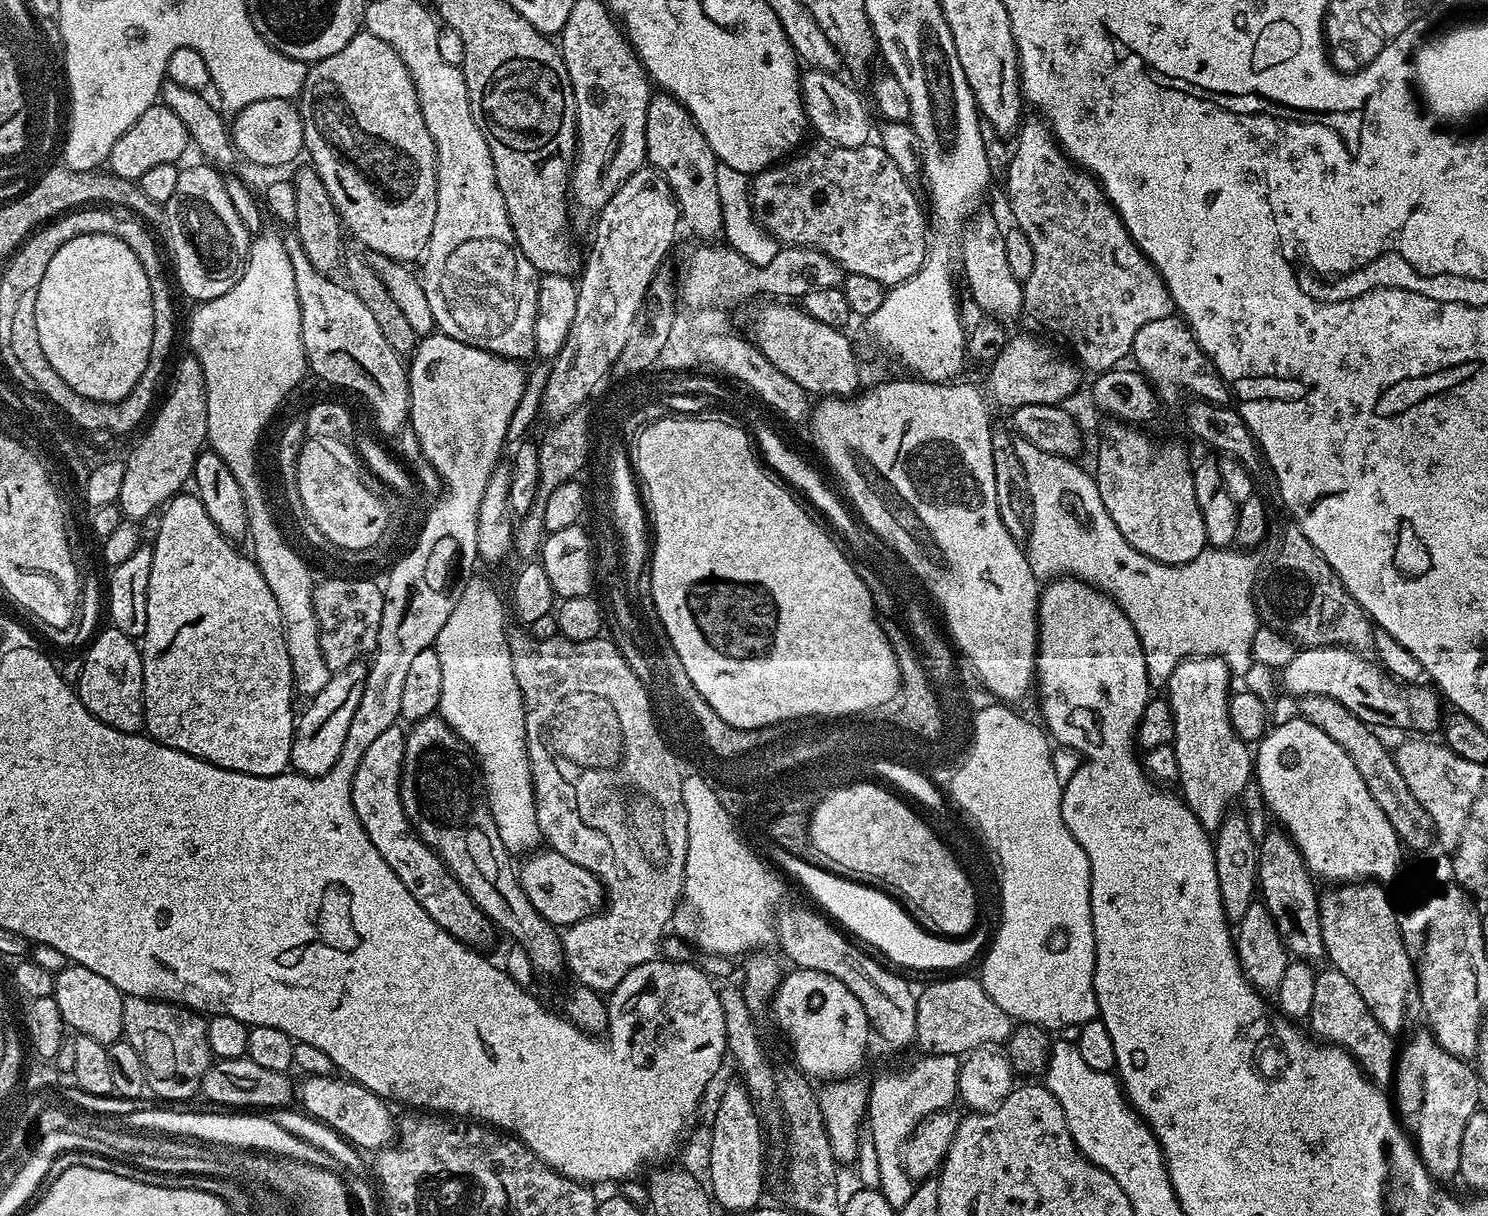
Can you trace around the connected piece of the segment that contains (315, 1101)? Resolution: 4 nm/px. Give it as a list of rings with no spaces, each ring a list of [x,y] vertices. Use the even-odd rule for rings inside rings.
[[[340,1074],[331,1076],[304,1076],[298,1084],[298,1104],[305,1113],[332,1127],[350,1145],[360,1150],[376,1148],[383,1150],[393,1143],[393,1109],[366,1086],[345,1078]],[[300,1100],[300,1103],[299,1103]]]

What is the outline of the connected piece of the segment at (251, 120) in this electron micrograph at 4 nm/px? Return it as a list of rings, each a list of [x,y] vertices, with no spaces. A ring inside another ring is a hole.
[[[270,98],[254,102],[235,113],[233,120],[236,121],[231,121],[230,135],[237,153],[260,168],[280,168],[298,159],[305,151],[304,120],[300,117],[299,107],[292,100]]]

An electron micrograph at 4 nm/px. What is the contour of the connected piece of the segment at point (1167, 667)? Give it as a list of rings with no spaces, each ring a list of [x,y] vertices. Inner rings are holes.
[[[1020,442],[1017,443],[1016,449],[1018,450],[1018,458],[1026,470],[1026,482],[1030,486],[1030,502],[1032,503],[1032,529],[1026,541],[1030,570],[1034,570],[1037,581],[1040,582],[1047,582],[1063,574],[1068,578],[1084,580],[1087,584],[1092,585],[1092,587],[1108,593],[1116,601],[1116,605],[1124,611],[1126,618],[1130,618],[1130,622],[1138,634],[1140,645],[1142,646],[1142,654],[1146,658],[1148,682],[1153,689],[1163,689],[1168,683],[1170,674],[1174,674],[1174,666],[1178,666],[1178,662],[1182,662],[1188,656],[1220,656],[1227,662],[1229,668],[1232,669],[1237,677],[1246,675],[1251,668],[1254,668],[1252,643],[1254,642],[1254,634],[1258,627],[1256,602],[1254,599],[1258,564],[1256,568],[1256,560],[1252,557],[1255,555],[1249,554],[1244,550],[1237,550],[1235,547],[1214,548],[1209,546],[1204,549],[1202,554],[1198,554],[1198,558],[1194,558],[1185,564],[1163,564],[1162,562],[1158,562],[1154,558],[1150,558],[1146,554],[1134,550],[1134,546],[1130,546],[1130,542],[1126,542],[1126,538],[1122,538],[1122,534],[1116,530],[1114,518],[1110,518],[1106,506],[1102,506],[1100,495],[1098,494],[1098,486],[1096,485],[1096,478],[1091,471],[1086,472],[1084,469],[1079,468],[1076,465],[1077,461],[1075,459],[1043,452],[1042,450],[1038,450],[1038,446],[1034,446],[1033,444]]]

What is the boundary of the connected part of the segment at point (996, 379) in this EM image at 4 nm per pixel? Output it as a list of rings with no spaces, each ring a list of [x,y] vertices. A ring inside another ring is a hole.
[[[1013,335],[989,371],[990,390],[994,397],[1006,400],[1012,408],[1022,405],[1061,405],[1082,382],[1079,367],[1070,362],[1036,338]]]

